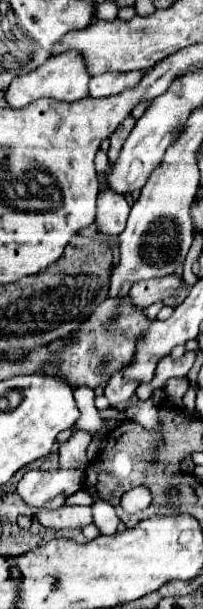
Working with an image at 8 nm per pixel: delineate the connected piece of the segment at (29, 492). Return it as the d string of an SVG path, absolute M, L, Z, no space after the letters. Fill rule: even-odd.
M83 469L27 471L17 483L17 495L31 509L57 509L65 497L83 487Z

